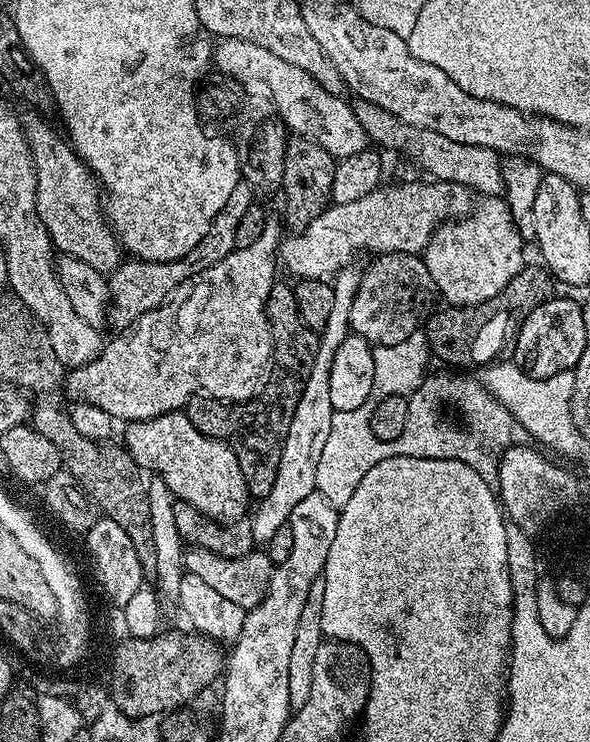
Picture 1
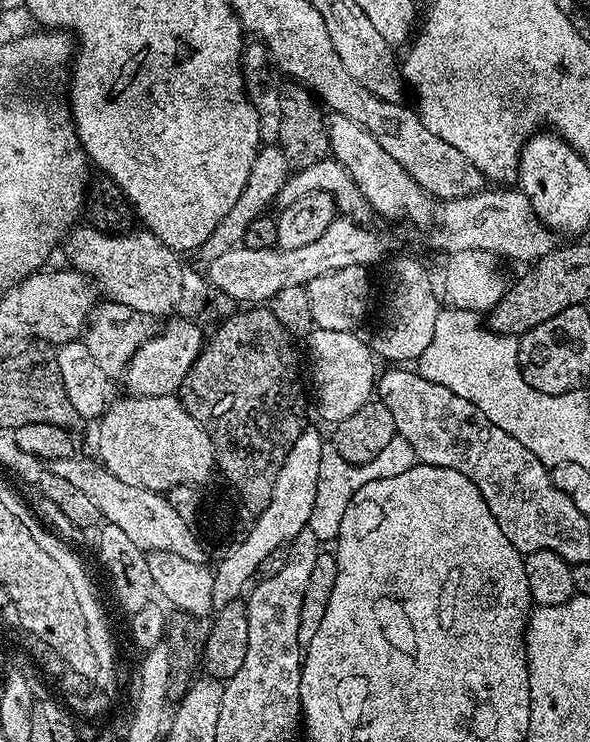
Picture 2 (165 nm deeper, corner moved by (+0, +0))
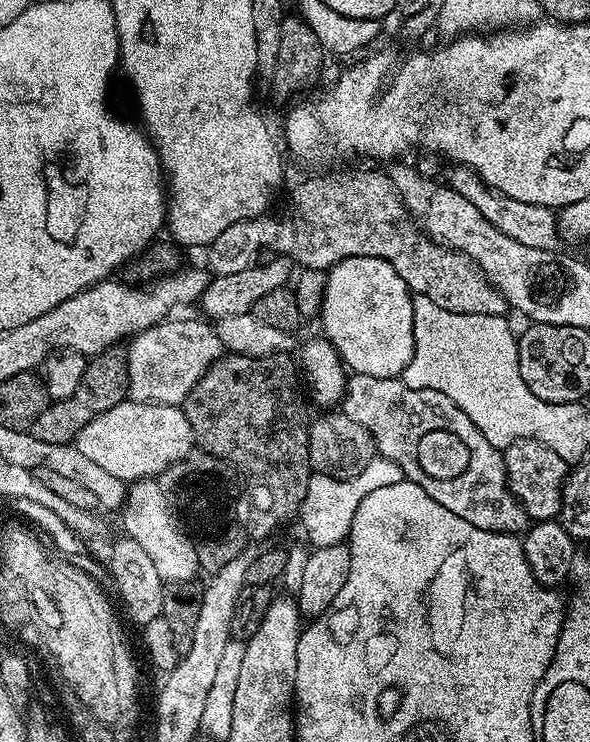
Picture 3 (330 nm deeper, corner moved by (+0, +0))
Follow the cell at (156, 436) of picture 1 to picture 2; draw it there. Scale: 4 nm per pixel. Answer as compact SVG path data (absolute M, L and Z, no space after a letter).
M175 395L171 396L130 396L124 400L113 399L99 417L96 428L96 452L101 464L114 478L129 486L142 486L151 492L166 494L174 486L183 484L204 484L207 476L216 468L216 455L206 430L180 404Z

